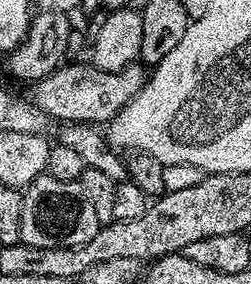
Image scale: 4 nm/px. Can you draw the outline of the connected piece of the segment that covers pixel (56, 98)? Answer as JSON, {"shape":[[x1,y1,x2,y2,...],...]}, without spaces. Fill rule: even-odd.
{"shape":[[135,61,119,71,105,71,95,67,93,62,67,62,57,67,48,77,37,80,28,94,28,99,36,109,45,113,50,121,64,123,92,123,95,125,109,124,111,119,140,93,146,84,148,71,141,62]]}

